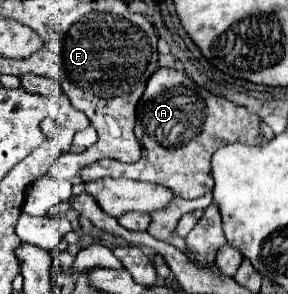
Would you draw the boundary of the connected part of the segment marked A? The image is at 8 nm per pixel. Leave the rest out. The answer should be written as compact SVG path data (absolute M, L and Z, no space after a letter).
M158 68L148 84L146 90L138 102L138 120L136 120L136 138L142 146L142 160L136 164L122 164L116 160L98 160L84 168L80 172L84 182L102 180L102 178L132 178L142 182L152 182L170 188L180 198L200 198L206 192L212 190L212 176L210 176L210 160L212 154L228 144L246 144L246 146L258 146L262 142L260 138L260 118L256 114L250 114L246 108L236 106L228 102L226 98L212 96L208 90L200 88L186 72L174 70L174 68Z

